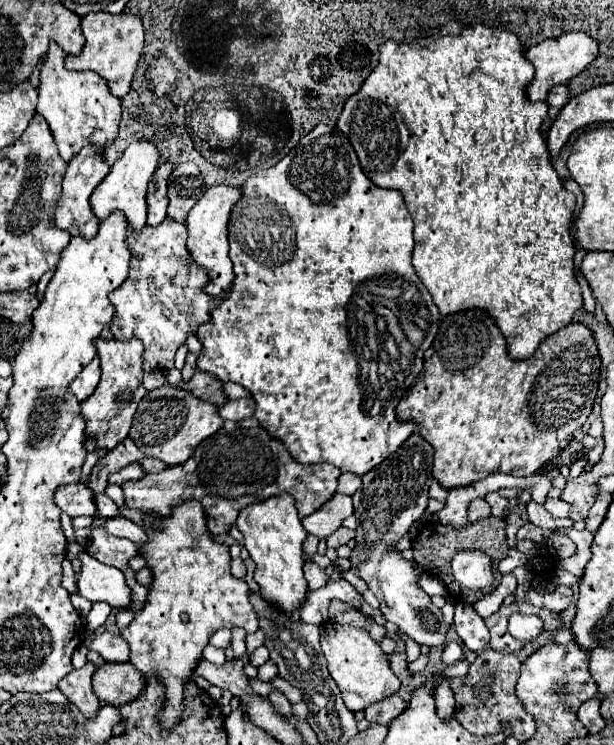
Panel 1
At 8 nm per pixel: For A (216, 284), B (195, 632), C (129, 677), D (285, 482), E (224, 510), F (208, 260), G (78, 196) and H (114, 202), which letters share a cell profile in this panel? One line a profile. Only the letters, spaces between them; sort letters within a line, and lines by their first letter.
A F
B
C
D E
G
H

